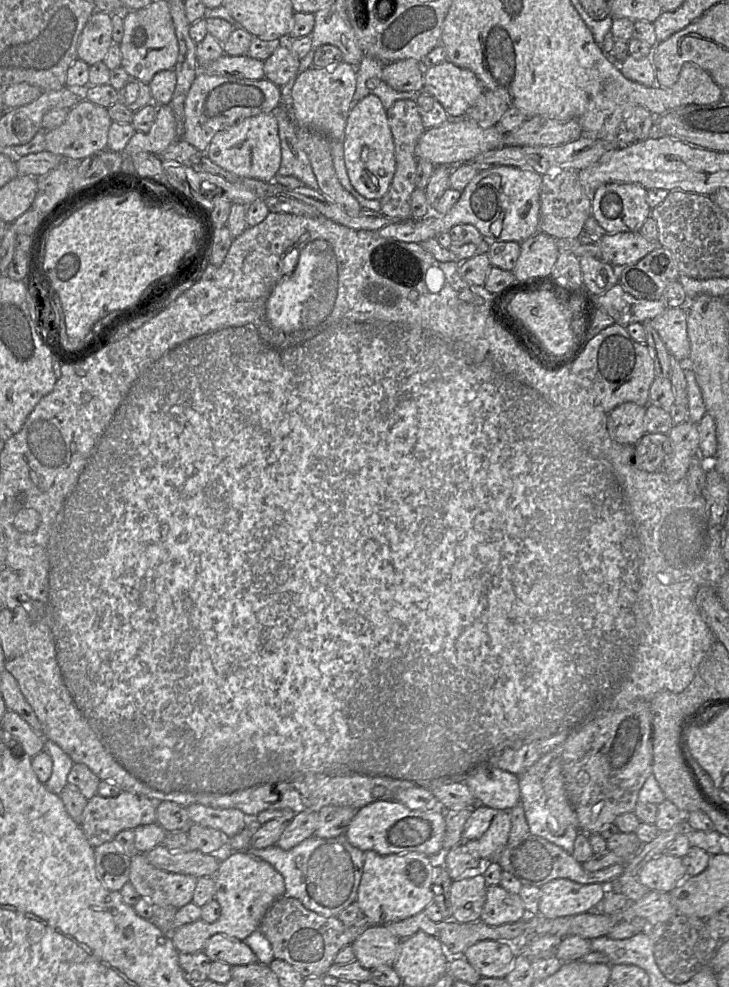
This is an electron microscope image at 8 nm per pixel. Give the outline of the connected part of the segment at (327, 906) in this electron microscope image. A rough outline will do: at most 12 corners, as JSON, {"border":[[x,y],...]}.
{"border":[[247,818],[225,851],[244,851],[284,878],[283,896],[321,916],[355,902],[364,852],[345,835],[289,850],[253,849]]}

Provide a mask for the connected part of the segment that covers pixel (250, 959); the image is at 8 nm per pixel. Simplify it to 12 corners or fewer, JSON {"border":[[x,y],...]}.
{"border":[[213,935],[203,953],[230,966],[257,963],[243,942]]}

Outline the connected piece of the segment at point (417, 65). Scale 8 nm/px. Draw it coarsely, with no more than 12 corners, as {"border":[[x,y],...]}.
{"border":[[412,58],[385,63],[382,79],[396,91],[420,92],[424,67]]}

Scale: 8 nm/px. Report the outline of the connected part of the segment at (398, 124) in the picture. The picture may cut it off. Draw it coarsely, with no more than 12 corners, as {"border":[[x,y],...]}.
{"border":[[414,100],[386,110],[396,169],[380,198],[387,217],[411,217],[416,146],[426,129]]}

